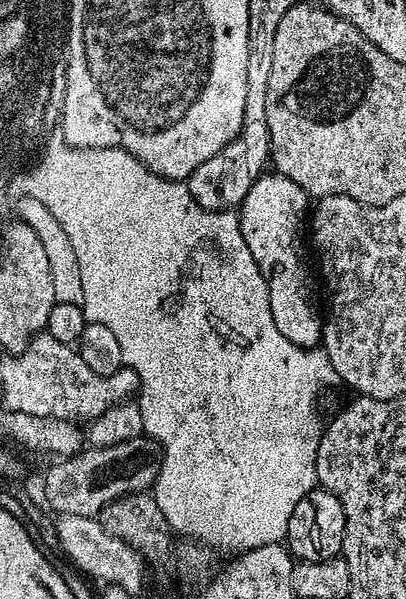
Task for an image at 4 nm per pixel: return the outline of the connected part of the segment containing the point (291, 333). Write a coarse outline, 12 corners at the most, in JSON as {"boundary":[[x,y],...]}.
{"boundary":[[264,173],[236,218],[276,329],[318,345],[308,196]]}

